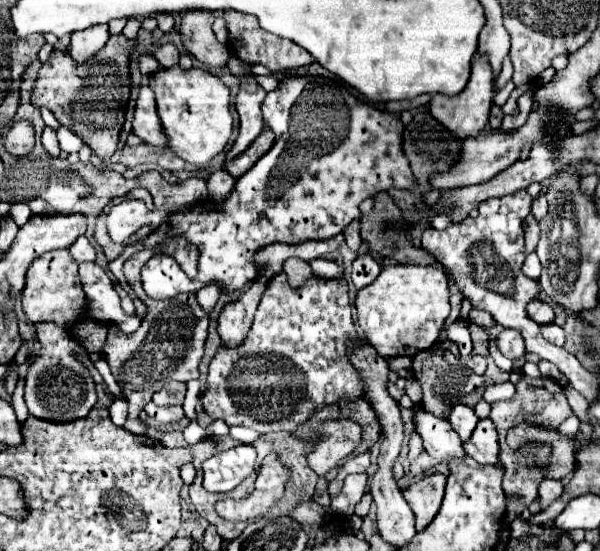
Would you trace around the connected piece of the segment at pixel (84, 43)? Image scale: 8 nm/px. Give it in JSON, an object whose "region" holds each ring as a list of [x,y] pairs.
{"region":[[[96,24],[80,32],[72,32],[70,42],[70,56],[74,56],[76,62],[86,62],[94,52],[98,52],[106,40],[108,40],[108,24]]]}

